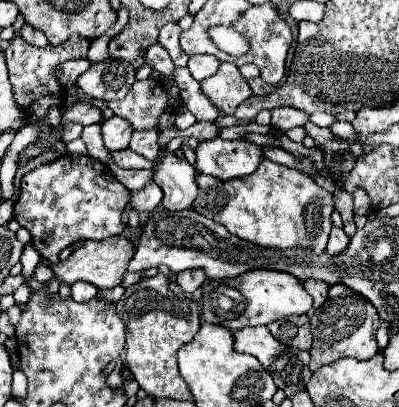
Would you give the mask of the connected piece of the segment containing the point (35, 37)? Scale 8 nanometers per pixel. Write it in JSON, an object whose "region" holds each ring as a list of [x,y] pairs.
{"region":[[[25,23],[21,29],[20,36],[29,44],[36,47],[44,47],[49,44],[45,34]]]}

